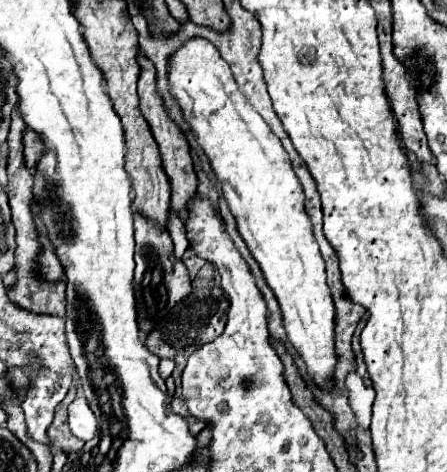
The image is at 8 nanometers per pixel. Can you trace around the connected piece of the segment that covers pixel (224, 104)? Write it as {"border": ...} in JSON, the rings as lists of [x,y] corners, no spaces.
{"border":[[[192,37],[184,41],[168,57],[168,91],[174,97],[174,101],[180,105],[182,117],[190,125],[198,145],[204,149],[210,167],[216,175],[216,181],[222,189],[222,195],[236,219],[238,233],[248,245],[252,257],[258,261],[268,287],[274,291],[278,299],[288,341],[300,353],[312,381],[324,391],[334,389],[332,375],[338,363],[334,349],[336,309],[332,303],[330,289],[326,285],[324,259],[312,235],[312,223],[304,211],[304,191],[300,187],[300,181],[296,179],[286,149],[282,147],[280,139],[270,131],[270,127],[264,123],[264,119],[260,119],[260,113],[254,111],[254,107],[244,99],[244,95],[240,95],[240,89],[236,87],[236,79],[228,63],[224,63],[216,47],[212,47],[212,43],[202,37]]]}

